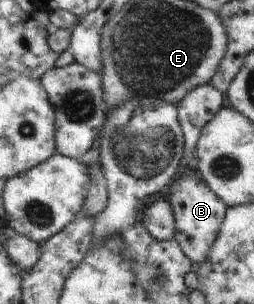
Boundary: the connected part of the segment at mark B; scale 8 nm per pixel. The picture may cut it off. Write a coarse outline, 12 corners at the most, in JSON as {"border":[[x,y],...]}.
{"border":[[189,167],[165,190],[174,240],[202,264],[227,206]]}

